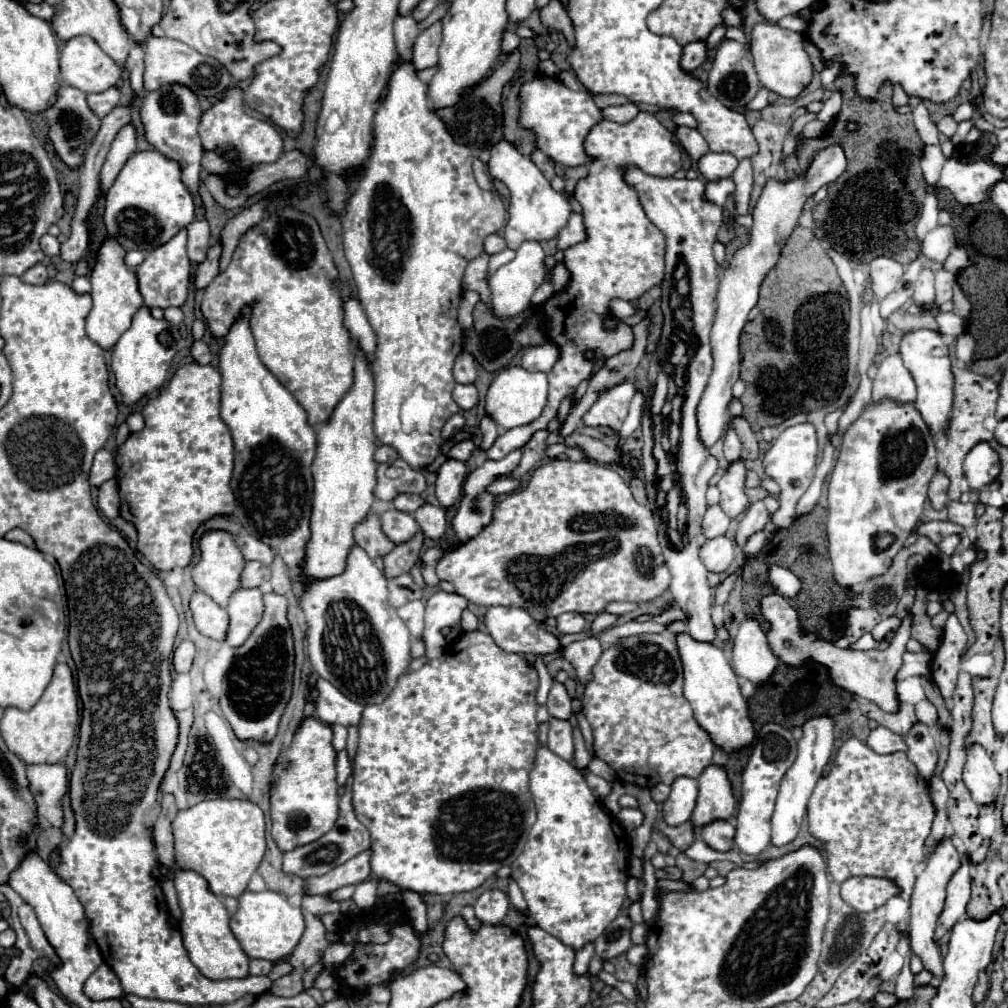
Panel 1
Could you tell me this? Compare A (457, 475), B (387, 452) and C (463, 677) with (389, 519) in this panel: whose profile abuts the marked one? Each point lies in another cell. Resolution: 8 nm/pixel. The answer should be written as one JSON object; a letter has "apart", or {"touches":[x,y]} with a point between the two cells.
{"A":"apart","B":"apart","C":"apart"}

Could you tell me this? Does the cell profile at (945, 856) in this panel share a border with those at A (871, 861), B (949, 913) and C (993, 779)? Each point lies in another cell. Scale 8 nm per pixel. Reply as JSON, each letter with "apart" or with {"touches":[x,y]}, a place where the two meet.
{"A":{"touches":[919,875]},"B":{"touches":[948,882]},"C":"apart"}

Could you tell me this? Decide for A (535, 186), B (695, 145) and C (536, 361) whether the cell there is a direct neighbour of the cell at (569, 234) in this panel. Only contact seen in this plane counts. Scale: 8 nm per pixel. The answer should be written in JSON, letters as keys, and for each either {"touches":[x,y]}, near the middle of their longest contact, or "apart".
{"A":{"touches":[564,226]},"B":"apart","C":"apart"}

